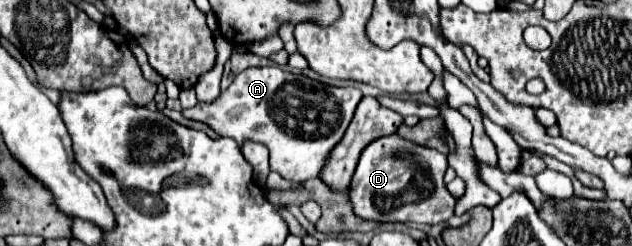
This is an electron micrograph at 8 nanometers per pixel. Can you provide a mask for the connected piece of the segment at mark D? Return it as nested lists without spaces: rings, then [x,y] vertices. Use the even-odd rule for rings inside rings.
[[[397,135],[375,139],[361,153],[359,165],[351,179],[351,201],[355,215],[373,221],[401,223],[441,223],[455,215],[457,199],[447,191],[444,174],[447,156],[419,147]]]

